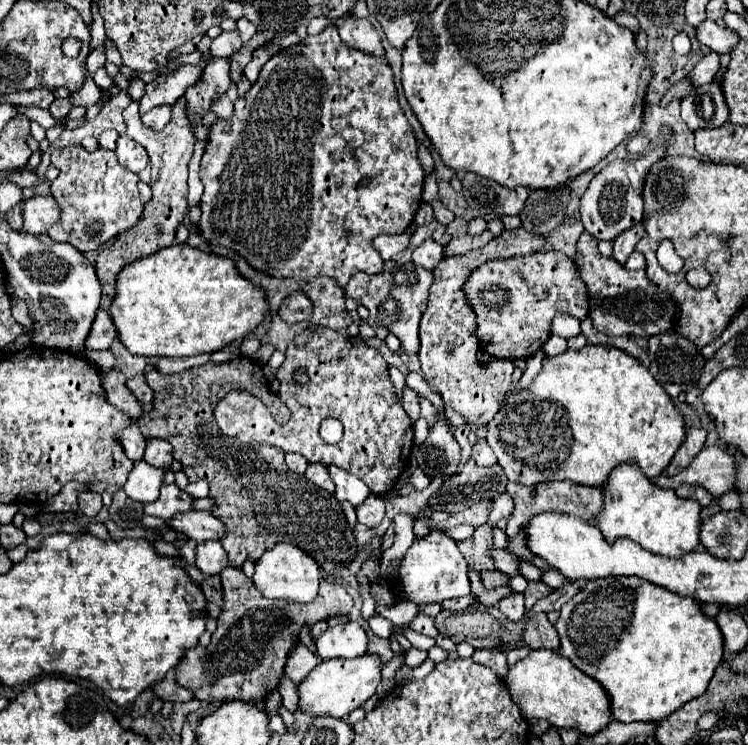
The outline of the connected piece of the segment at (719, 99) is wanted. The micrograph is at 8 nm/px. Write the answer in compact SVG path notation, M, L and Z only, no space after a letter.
M717 83L701 85L681 99L681 119L691 131L701 127L719 127L729 119L723 91Z

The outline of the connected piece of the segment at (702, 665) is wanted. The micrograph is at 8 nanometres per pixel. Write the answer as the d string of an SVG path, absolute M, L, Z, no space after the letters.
M603 577L585 587L561 607L555 629L561 639L559 655L595 679L609 695L611 717L621 723L661 721L687 701L705 693L717 665L723 661L723 637L717 623L705 617L697 601L685 601L667 589L657 589L639 577Z

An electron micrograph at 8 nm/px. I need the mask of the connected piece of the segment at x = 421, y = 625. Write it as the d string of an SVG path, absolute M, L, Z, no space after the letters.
M419 613L419 615L413 619L411 629L415 629L417 633L423 633L423 635L429 635L429 637L437 637L437 635L439 635L439 631L437 631L437 627L435 627L435 619L429 617L429 615L423 615L423 613Z

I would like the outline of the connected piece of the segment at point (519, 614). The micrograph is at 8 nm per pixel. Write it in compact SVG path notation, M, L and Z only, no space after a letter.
M513 593L513 595L505 597L505 599L501 599L497 609L511 621L519 621L525 615L525 603L523 603L523 597L519 593Z

